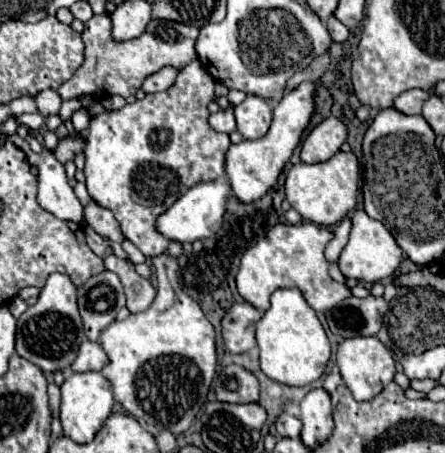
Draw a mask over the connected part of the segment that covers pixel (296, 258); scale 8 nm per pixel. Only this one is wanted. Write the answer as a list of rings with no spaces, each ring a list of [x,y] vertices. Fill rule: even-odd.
[[[277,223],[259,243],[255,243],[243,253],[237,273],[239,295],[255,309],[267,311],[269,297],[275,289],[297,287],[301,289],[303,297],[315,311],[333,309],[339,301],[351,297],[351,289],[345,283],[333,281],[327,273],[329,263],[323,257],[323,249],[331,239],[333,231],[327,227],[319,227],[315,223],[299,223],[299,225]]]

